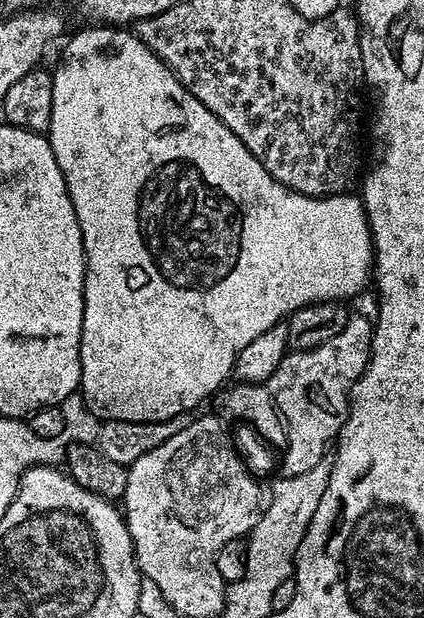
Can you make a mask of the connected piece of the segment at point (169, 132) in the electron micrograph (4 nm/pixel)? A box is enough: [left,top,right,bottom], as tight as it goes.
[46,24,374,422]

